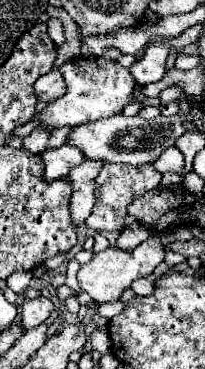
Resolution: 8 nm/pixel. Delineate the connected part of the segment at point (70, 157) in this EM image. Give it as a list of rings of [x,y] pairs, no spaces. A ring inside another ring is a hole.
[[[61,145],[57,149],[47,149],[43,155],[43,161],[45,161],[45,177],[47,181],[53,181],[57,177],[63,177],[67,175],[77,163],[83,161],[81,157],[81,151],[73,145]]]

